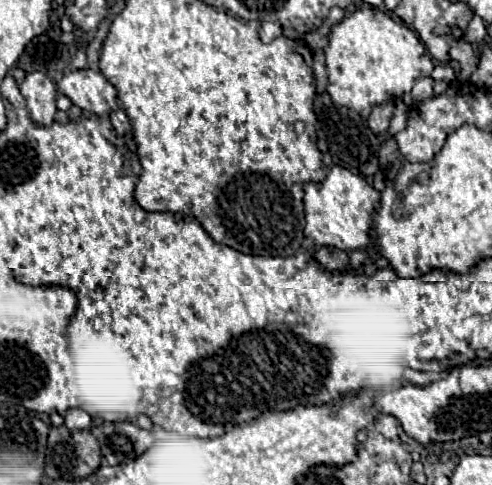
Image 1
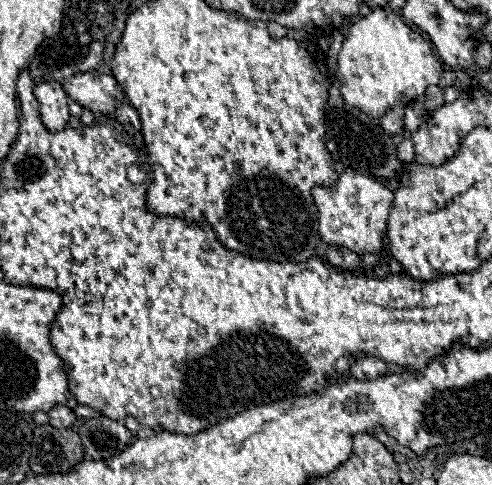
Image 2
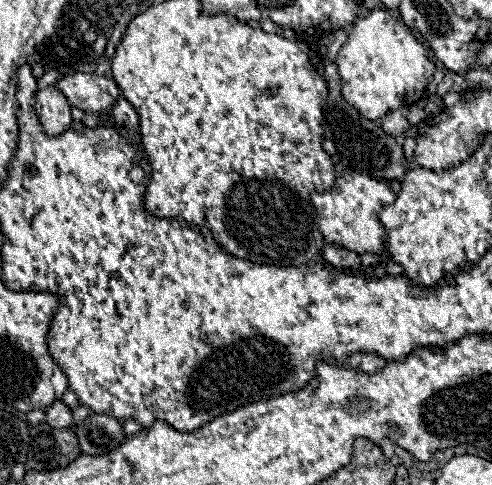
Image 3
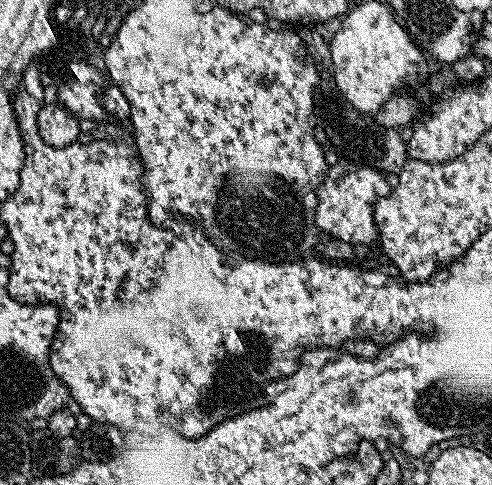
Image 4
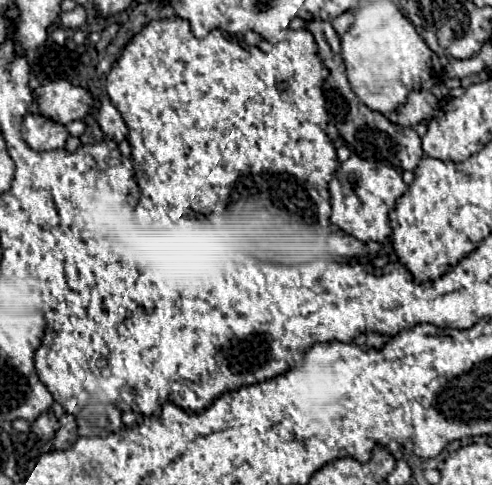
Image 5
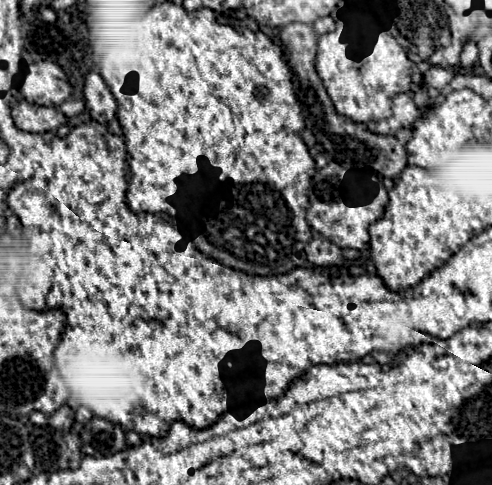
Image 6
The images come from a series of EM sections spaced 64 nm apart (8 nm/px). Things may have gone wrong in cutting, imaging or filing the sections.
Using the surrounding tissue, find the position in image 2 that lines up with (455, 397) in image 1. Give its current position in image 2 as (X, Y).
(443, 396)

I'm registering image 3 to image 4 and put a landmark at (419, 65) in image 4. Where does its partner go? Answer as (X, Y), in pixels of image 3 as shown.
(425, 75)

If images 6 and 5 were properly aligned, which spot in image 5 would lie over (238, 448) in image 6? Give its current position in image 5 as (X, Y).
(231, 428)

